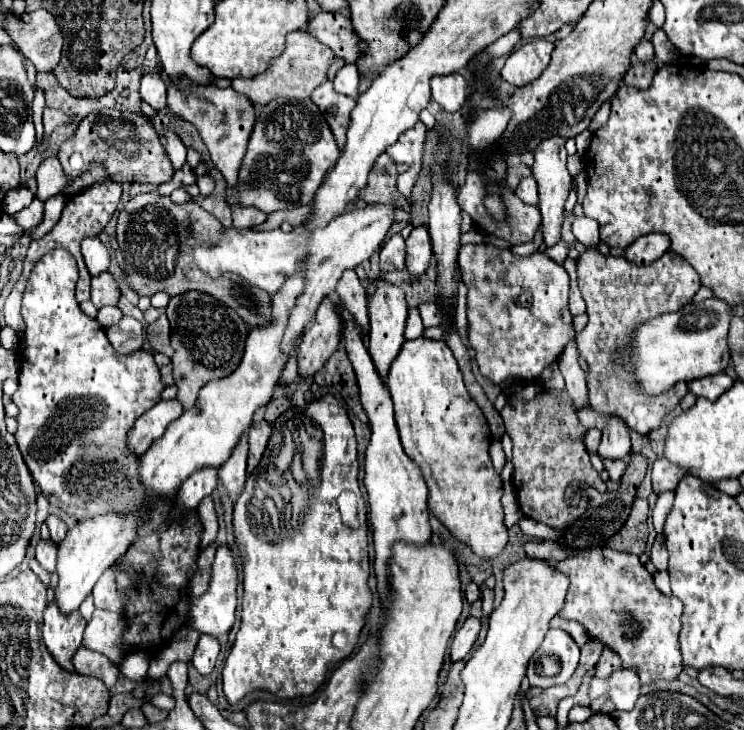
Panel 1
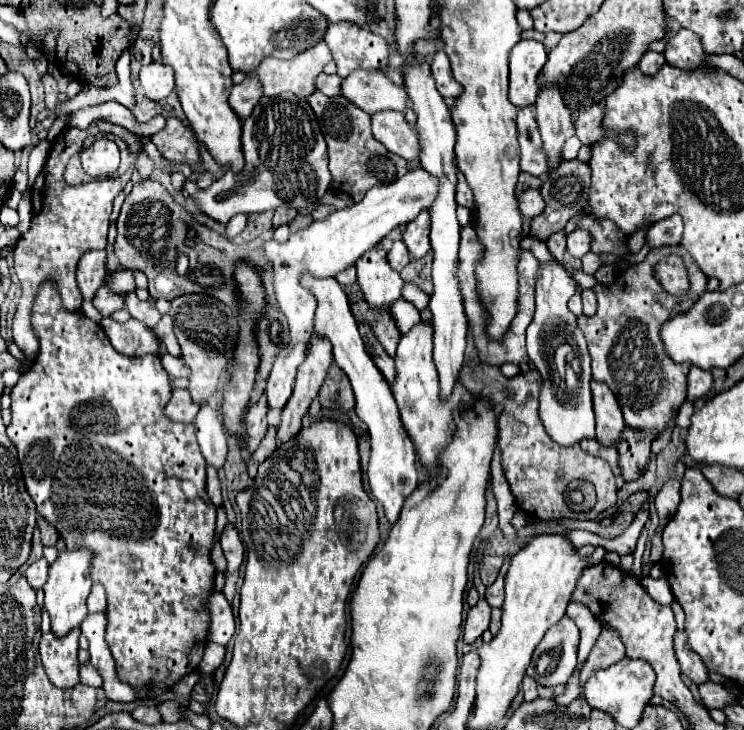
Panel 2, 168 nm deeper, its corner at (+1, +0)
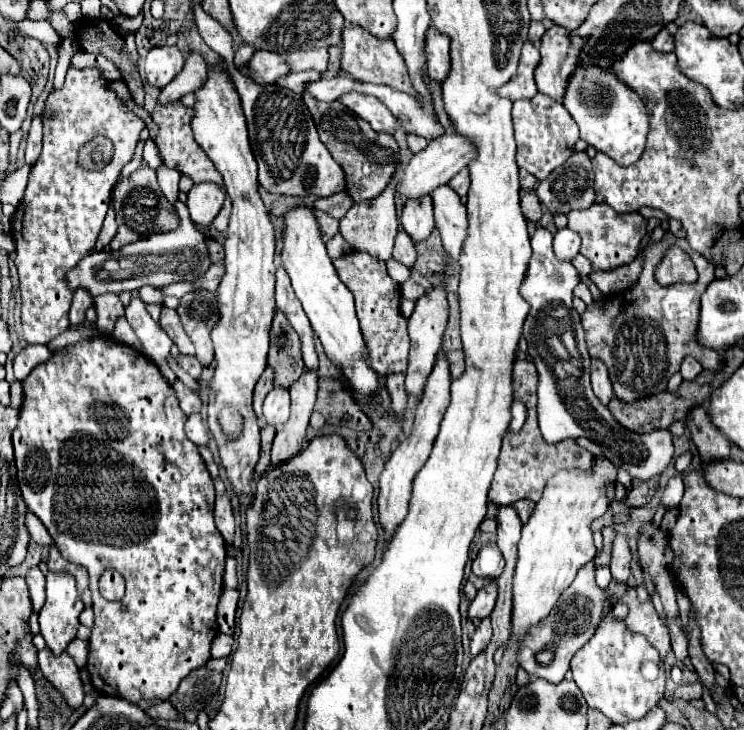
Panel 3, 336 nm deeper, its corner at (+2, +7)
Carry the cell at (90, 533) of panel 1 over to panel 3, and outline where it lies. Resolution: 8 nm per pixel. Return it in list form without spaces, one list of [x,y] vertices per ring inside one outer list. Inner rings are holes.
[[[48,573],[46,577],[46,603],[38,615],[40,621],[40,635],[46,639],[46,647],[58,657],[66,651],[68,643],[76,637],[78,631],[78,615],[84,609],[82,601],[76,593],[76,581],[68,573]]]

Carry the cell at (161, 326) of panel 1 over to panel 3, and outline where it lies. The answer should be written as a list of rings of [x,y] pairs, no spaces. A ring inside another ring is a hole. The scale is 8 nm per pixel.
[[[162,307],[162,315],[160,315],[160,327],[172,337],[172,341],[176,343],[178,351],[182,355],[194,355],[194,345],[192,341],[188,339],[188,335],[184,333],[182,329],[182,323],[180,323],[180,317],[174,309],[168,309],[168,307]]]

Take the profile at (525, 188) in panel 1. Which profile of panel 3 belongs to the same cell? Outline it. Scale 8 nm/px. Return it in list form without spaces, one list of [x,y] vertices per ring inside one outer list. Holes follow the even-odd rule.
[[[534,191],[522,193],[520,205],[522,205],[522,213],[524,213],[526,219],[530,219],[530,221],[534,221],[534,223],[540,221],[540,217],[542,217],[542,207],[540,207],[540,199],[536,197]]]

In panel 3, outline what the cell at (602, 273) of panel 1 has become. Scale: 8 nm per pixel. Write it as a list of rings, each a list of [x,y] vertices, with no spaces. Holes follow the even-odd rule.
[[[668,231],[658,245],[652,245],[646,249],[642,275],[636,281],[636,285],[632,285],[632,289],[628,289],[622,297],[608,297],[602,303],[602,307],[590,305],[586,309],[586,313],[582,315],[582,327],[586,331],[588,353],[606,363],[614,385],[614,393],[620,401],[632,403],[636,399],[644,399],[664,391],[668,377],[680,369],[680,363],[686,355],[692,355],[702,365],[702,369],[714,369],[722,365],[722,359],[724,359],[722,351],[716,353],[714,349],[704,349],[704,345],[696,345],[696,325],[700,319],[700,295],[708,287],[708,283],[714,281],[714,269],[716,267],[712,267],[712,263],[706,257],[690,249],[686,239],[676,239]],[[674,245],[680,245],[680,249],[684,249],[690,255],[700,275],[694,289],[696,299],[690,303],[690,309],[688,309],[690,315],[664,315],[662,301],[666,297],[666,287],[658,285],[654,279],[656,265],[662,261],[664,253],[668,253],[668,249]]]

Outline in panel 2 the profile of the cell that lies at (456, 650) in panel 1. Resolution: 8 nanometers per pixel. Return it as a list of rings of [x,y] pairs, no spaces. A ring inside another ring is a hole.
[[[479,600],[467,614],[465,626],[463,626],[463,644],[473,644],[481,634],[489,628],[491,618],[491,606],[485,600]]]

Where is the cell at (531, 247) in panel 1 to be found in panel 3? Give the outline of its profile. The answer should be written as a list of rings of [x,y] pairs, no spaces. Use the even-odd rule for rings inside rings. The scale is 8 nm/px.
[[[574,153],[564,165],[554,169],[548,179],[538,183],[538,199],[556,213],[588,209],[594,203],[594,173],[586,153]]]

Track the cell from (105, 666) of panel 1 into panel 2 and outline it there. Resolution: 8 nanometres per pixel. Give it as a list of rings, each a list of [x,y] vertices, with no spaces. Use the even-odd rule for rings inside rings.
[[[91,662],[81,664],[81,668],[79,668],[79,676],[81,676],[81,682],[87,684],[87,686],[95,686],[95,688],[103,686],[103,678],[101,678],[101,674],[93,668]]]

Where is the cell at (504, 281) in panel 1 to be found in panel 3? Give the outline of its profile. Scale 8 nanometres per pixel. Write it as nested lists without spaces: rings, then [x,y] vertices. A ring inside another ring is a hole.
[[[448,185],[436,187],[430,197],[434,201],[434,219],[442,235],[444,249],[450,259],[458,259],[468,227],[466,205],[460,201],[458,193],[454,193]]]

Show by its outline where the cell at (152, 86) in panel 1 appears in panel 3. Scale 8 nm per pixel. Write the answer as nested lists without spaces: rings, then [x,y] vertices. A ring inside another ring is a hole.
[[[176,45],[154,47],[146,57],[146,77],[154,87],[166,87],[184,67],[184,55]]]

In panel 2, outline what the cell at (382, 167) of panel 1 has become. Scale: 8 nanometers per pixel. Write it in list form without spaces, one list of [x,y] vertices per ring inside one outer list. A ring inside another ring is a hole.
[[[313,92],[307,102],[311,104],[315,116],[321,122],[323,136],[329,146],[329,170],[331,170],[331,188],[347,192],[355,202],[363,200],[365,192],[373,186],[389,184],[401,178],[407,172],[407,162],[401,156],[393,156],[389,150],[381,148],[371,134],[371,116],[349,102],[345,96],[325,96],[323,92]]]

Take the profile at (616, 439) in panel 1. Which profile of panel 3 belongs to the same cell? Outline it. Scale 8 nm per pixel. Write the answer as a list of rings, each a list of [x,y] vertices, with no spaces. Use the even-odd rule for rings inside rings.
[[[592,359],[592,365],[590,365],[590,381],[592,381],[594,395],[604,405],[608,405],[608,401],[614,397],[614,391],[612,391],[612,383],[610,383],[610,377],[608,377],[608,369],[606,369],[606,365],[602,361]]]

